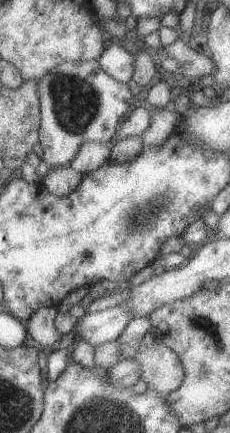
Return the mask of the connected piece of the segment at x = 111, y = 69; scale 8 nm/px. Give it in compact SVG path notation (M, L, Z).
M115 41L98 59L105 73L124 84L130 84L134 74L134 55L123 47L122 42Z

